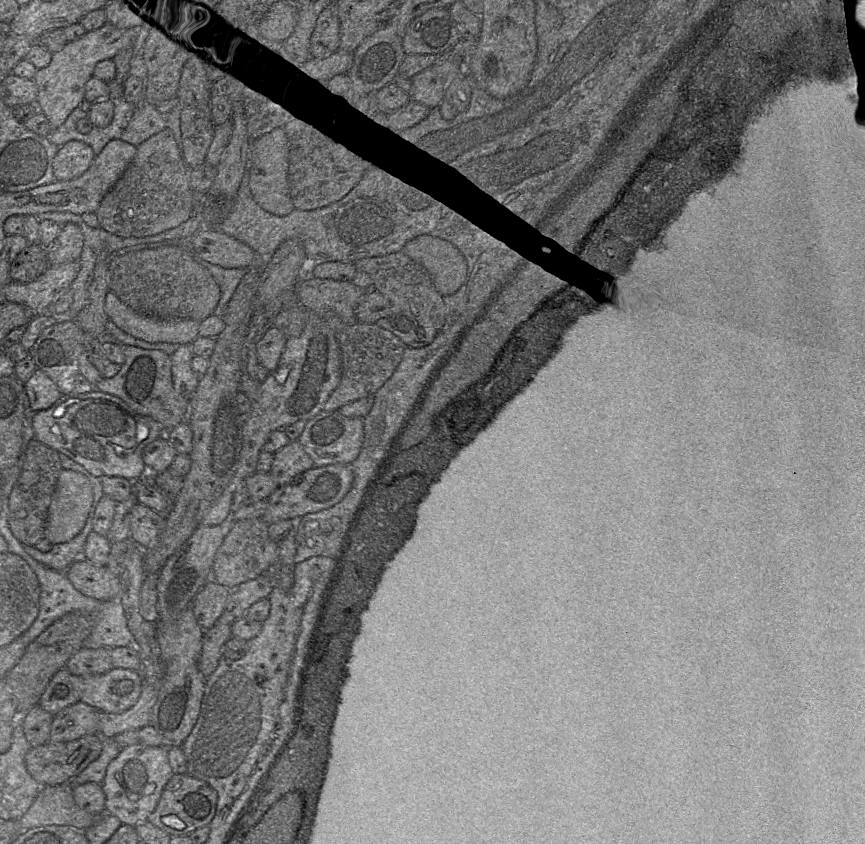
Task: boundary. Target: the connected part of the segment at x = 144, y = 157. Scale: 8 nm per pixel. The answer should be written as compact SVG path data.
M165 128L137 146L137 152L120 180L103 198L95 212L101 228L120 237L144 238L175 228L193 214L190 169L185 165L173 133Z

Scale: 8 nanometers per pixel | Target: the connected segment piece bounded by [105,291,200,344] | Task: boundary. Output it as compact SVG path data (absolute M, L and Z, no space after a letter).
M112 291L106 295L105 313L124 332L151 343L189 344L199 335L199 321L157 318L139 313L124 304Z

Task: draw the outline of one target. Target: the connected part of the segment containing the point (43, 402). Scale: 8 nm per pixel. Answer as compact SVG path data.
M39 369L24 386L33 412L52 407L64 396L55 382Z

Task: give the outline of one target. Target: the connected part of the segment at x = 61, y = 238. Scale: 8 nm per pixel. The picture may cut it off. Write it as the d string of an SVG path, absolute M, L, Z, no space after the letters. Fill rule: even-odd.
M66 223L54 243L47 247L48 267L74 262L80 259L84 247L84 236L78 225Z

